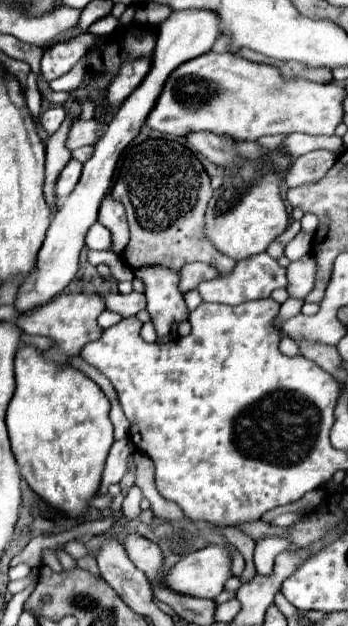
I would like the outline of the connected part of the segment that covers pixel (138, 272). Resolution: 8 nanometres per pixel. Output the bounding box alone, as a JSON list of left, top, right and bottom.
[132,265,190,337]

